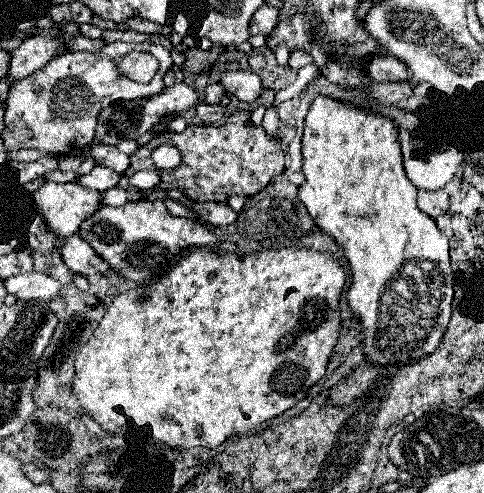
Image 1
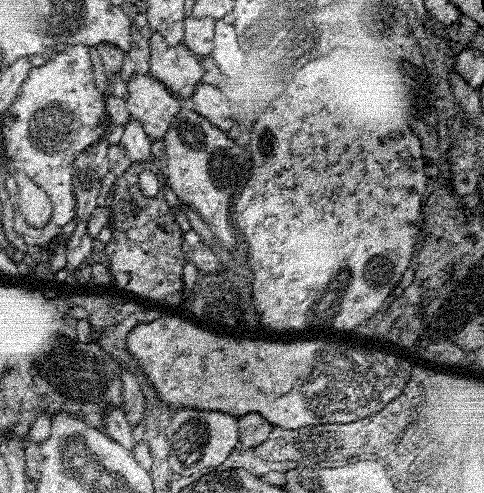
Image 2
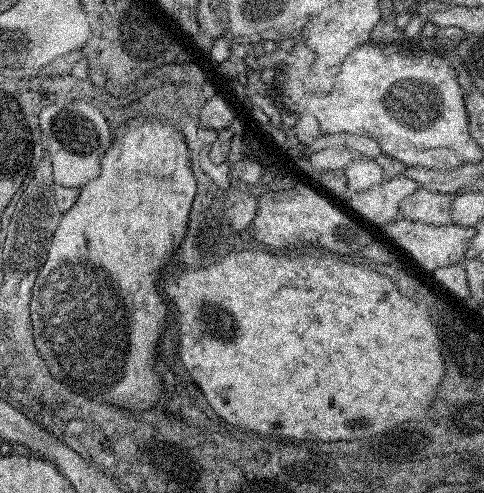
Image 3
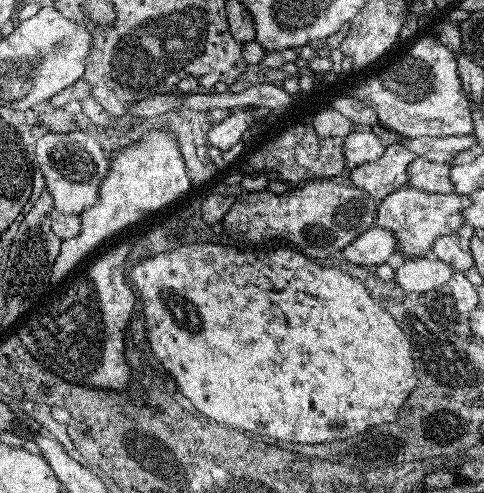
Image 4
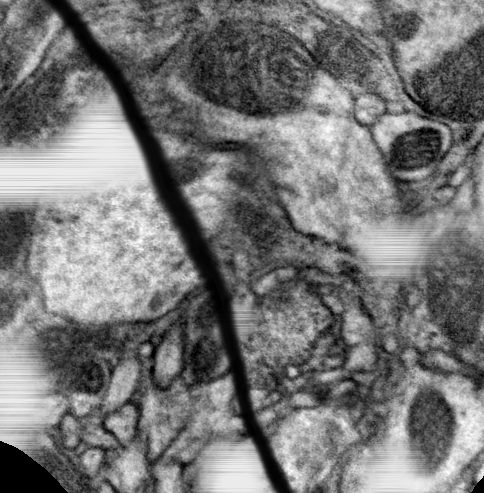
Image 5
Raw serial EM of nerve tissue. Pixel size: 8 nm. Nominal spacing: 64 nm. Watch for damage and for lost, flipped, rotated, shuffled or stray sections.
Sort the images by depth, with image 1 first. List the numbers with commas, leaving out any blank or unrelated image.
1, 2, 5, 4, 3

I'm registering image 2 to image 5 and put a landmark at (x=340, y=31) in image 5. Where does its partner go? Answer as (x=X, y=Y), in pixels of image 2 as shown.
(x=330, y=459)

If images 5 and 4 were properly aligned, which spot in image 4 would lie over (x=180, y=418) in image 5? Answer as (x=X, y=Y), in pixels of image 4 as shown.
(x=414, y=196)

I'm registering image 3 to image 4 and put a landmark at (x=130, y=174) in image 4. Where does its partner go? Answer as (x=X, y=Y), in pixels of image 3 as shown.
(x=130, y=145)

